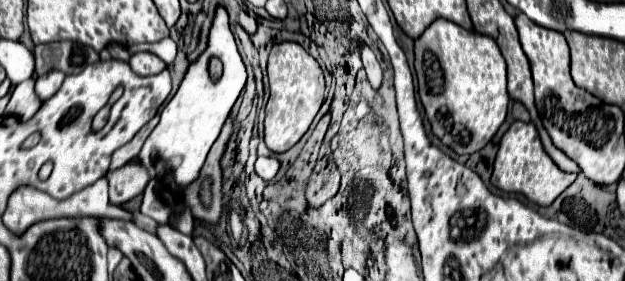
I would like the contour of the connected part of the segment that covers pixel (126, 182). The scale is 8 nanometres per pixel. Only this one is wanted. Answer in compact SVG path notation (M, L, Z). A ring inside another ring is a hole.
M130 161L120 169L108 171L106 179L110 181L110 201L114 205L122 205L124 201L144 193L150 181L150 173L140 161Z

